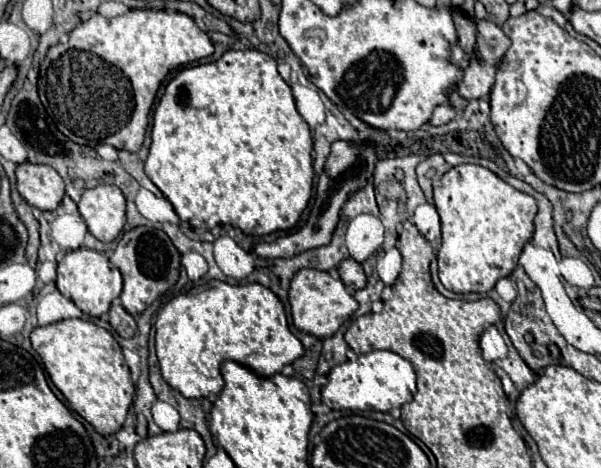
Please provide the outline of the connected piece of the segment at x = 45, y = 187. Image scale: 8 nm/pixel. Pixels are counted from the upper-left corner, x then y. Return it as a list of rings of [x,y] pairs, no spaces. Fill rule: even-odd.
[[[24,162],[16,166],[16,190],[30,206],[56,210],[64,196],[64,180],[54,168]]]

